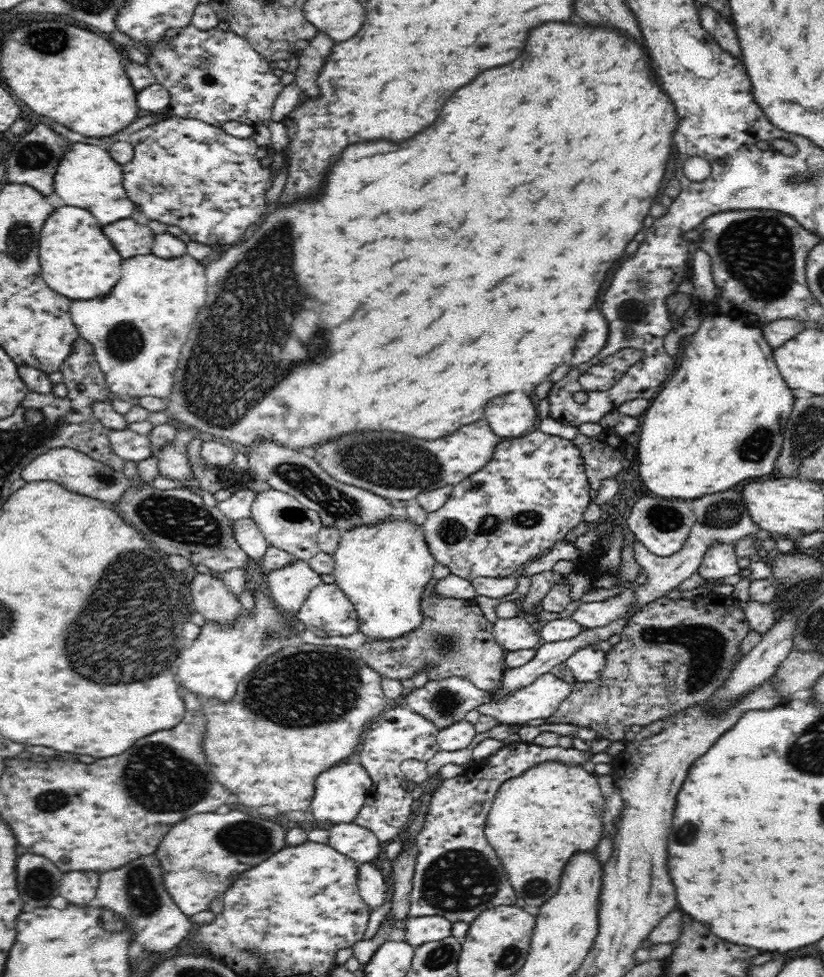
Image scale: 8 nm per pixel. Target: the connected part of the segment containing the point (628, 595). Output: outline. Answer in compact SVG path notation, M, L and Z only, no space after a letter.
M626 589L620 596L611 597L601 602L580 603L568 619L582 628L596 628L610 624L612 620L624 616L634 602L634 591Z

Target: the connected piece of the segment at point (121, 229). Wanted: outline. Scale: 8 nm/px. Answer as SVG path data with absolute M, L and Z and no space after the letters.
M118 220L104 228L104 234L120 252L122 258L132 258L140 254L150 254L155 232L149 226L128 220Z

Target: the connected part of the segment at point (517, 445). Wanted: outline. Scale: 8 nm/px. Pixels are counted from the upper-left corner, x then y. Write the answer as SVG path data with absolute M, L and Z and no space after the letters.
M539 430L530 431L521 437L500 441L499 446L495 448L493 459L488 464L485 464L484 468L455 484L452 494L448 497L444 507L436 510L436 512L428 513L426 522L424 522L422 527L423 536L425 537L429 552L437 562L448 566L450 571L452 571L451 574L470 582L479 577L505 578L506 576L511 576L520 565L526 564L534 556L538 558L544 555L555 543L568 536L570 530L576 528L583 521L584 511L588 507L588 504L591 503L588 496L588 492L591 489L588 477L586 477L586 473L584 472L584 459L580 455L580 449L576 448L573 441L566 440L560 436L545 434Z

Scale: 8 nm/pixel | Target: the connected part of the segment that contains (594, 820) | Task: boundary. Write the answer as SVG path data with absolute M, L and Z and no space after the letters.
M554 761L536 765L522 776L511 778L500 786L487 816L484 839L498 852L508 880L517 896L525 900L529 910L537 911L556 894L562 870L576 852L590 852L602 840L605 798L600 792L595 774L588 773L583 767L568 767Z

